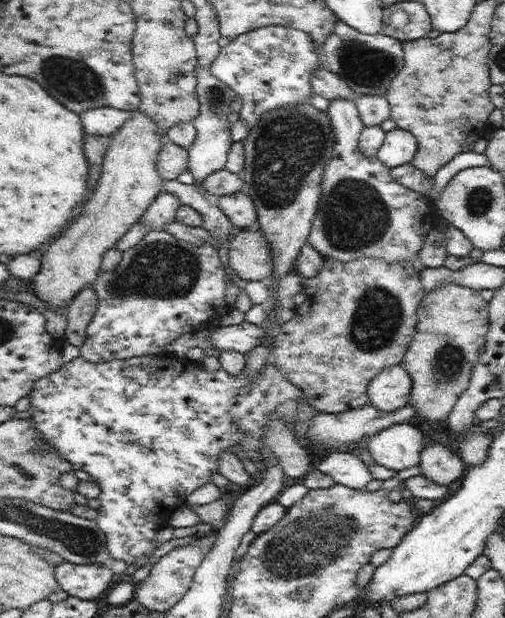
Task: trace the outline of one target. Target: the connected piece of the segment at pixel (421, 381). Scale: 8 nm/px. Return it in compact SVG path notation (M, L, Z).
M449 282L425 294L419 304L417 317L416 333L401 362L411 376L410 403L414 406L415 416L439 423L449 417L456 401L469 386L473 364L481 358L489 329L489 302L480 296L478 290Z

